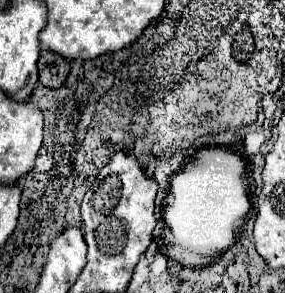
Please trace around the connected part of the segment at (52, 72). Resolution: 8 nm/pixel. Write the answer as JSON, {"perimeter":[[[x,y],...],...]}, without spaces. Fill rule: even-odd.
{"perimeter":[[[42,52],[38,60],[40,84],[48,88],[60,88],[70,74],[70,62],[54,52]]]}

